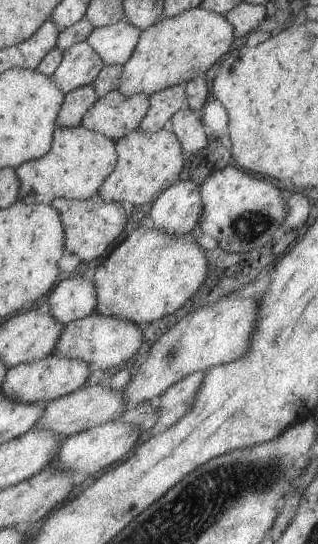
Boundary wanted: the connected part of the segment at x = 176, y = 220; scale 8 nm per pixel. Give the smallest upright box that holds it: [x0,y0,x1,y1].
[147,180,202,234]

